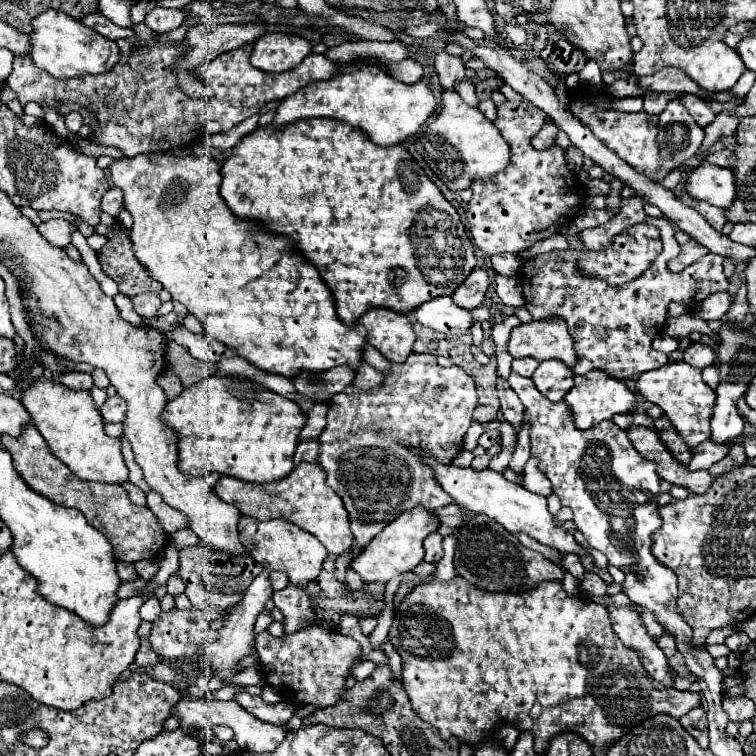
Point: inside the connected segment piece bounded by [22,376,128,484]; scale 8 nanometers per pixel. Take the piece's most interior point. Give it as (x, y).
(71, 425)

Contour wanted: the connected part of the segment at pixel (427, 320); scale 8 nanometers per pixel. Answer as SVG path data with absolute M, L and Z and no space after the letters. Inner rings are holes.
M440 296L424 302L408 316L410 320L418 320L420 324L444 334L466 334L468 328L474 324L470 312L456 306L450 296Z

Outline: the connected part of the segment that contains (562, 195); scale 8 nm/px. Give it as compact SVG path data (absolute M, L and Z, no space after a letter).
M504 100L496 104L498 118L494 126L510 146L510 164L492 178L472 182L472 198L466 202L466 220L474 244L488 256L500 252L518 254L540 238L558 234L560 216L572 218L586 204L586 188L568 168L564 150L554 144L546 150L532 148L530 140L538 134L548 116L534 104L516 104Z

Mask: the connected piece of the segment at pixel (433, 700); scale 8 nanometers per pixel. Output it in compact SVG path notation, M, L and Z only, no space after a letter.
M460 576L452 578L450 582L432 580L430 584L416 586L400 602L400 610L394 616L388 640L394 644L396 652L402 656L402 684L404 684L408 696L410 696L410 702L412 702L412 708L416 710L416 714L424 722L428 722L434 728L438 728L438 732L440 732L440 736L444 740L448 740L450 736L456 736L460 742L464 742L468 746L474 746L474 744L482 742L486 736L492 734L492 730L496 726L510 724L514 728L518 728L520 732L532 732L536 754L546 754L550 740L554 736L562 734L562 732L574 732L580 738L584 738L586 742L590 742L590 746L608 750L608 746L612 746L612 742L616 742L616 738L622 738L624 734L628 734L628 730L632 730L634 726L640 726L646 718L652 718L656 714L668 714L672 718L680 718L688 710L700 706L700 694L680 692L680 690L676 690L672 686L660 686L660 682L650 678L650 674L640 664L638 654L628 650L620 642L620 638L616 638L616 634L612 632L606 606L594 604L594 602L586 602L582 598L570 598L564 592L562 582L542 582L540 586L536 586L530 592L510 594L510 592L484 592L484 590L478 590L478 588L474 588L470 582L466 582Z

